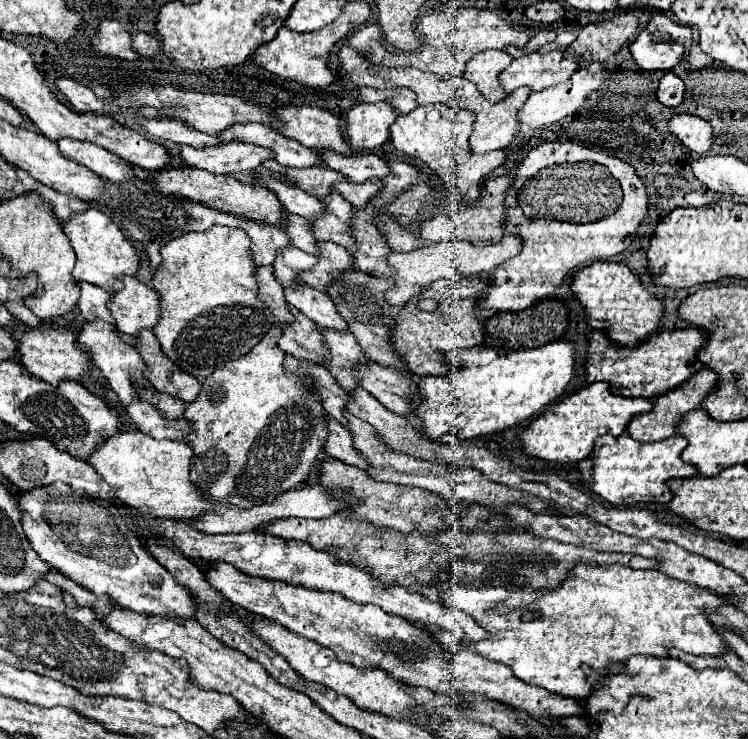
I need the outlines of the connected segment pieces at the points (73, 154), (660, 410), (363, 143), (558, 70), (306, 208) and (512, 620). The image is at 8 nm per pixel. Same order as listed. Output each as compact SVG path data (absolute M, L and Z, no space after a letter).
M59 139L57 145L65 157L85 165L87 169L95 171L97 175L101 175L111 183L127 183L135 179L133 165L121 161L121 157L109 153L103 147L97 147L95 143L77 141L77 139Z
M705 367L705 369L697 371L689 381L685 381L683 385L679 385L677 389L673 389L673 391L657 397L655 407L649 413L641 413L641 415L633 417L633 421L629 423L627 433L633 439L637 439L637 441L647 441L647 443L663 441L663 439L669 439L669 437L677 435L677 425L681 423L681 417L685 417L685 413L689 413L693 409L699 409L701 401L705 401L705 397L709 393L713 393L713 389L717 389L717 375L713 373L713 369Z
M359 103L347 113L349 143L355 151L371 151L389 139L389 127L397 119L391 103Z
M553 49L549 53L533 51L513 59L499 79L509 93L521 85L531 87L533 91L541 91L545 87L565 83L577 67L579 59L567 55L565 49Z
M265 179L263 185L265 185L267 189L271 189L273 193L277 193L281 205L285 205L285 209L287 209L289 213L307 217L307 219L311 219L311 221L313 221L315 217L325 215L325 203L323 203L319 197L313 197L313 195L305 193L303 189L297 189L297 187L285 185L283 181L273 181L273 179Z
M577 565L573 575L555 591L539 597L529 605L531 611L539 611L541 617L537 621L523 621L521 611L509 611L505 615L493 613L493 605L507 599L505 587L461 587L453 585L451 591L441 599L447 607L459 609L469 613L483 629L489 631L487 641L467 643L469 649L481 653L491 661L505 663L513 669L515 677L529 685L545 687L551 693L559 693L565 697L573 697L577 701L585 701L595 689L587 681L587 669L593 671L607 671L607 675L621 673L623 661L629 655L653 655L653 657L667 657L669 649L681 649L693 655L721 655L727 649L725 639L715 631L709 615L713 615L719 607L731 605L731 597L721 597L717 593L709 593L709 589L701 589L697 585L689 585L685 581L677 581L667 573L659 573L657 569L651 571L635 571L625 565L611 565L611 567L595 567L595 565Z

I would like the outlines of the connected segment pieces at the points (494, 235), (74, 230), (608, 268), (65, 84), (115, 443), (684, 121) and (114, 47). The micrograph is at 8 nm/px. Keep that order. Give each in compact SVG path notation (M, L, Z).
M507 177L487 179L483 187L483 197L479 197L473 207L459 209L455 211L455 215L449 217L455 227L461 227L457 241L501 241L501 237L505 235L505 197L509 187L511 181Z
M89 209L81 215L63 221L63 229L71 239L71 247L77 255L77 265L73 269L73 277L77 281L87 281L109 293L117 293L117 289L121 289L121 277L137 275L139 253L135 251L133 243L125 237L125 233L99 209Z
M595 261L579 269L573 277L571 291L581 301L587 311L587 325L593 329L605 329L613 341L619 345L635 347L659 331L665 317L663 301L649 293L641 279L625 265L613 261Z
M57 79L55 85L71 101L73 109L79 113L99 113L103 109L103 99L99 99L89 87L73 79Z
M121 431L107 439L97 453L89 457L89 463L109 485L117 487L117 497L125 505L153 517L191 521L213 507L213 501L189 481L191 453L193 449L185 443L169 439L159 441L141 431Z
M675 115L669 123L671 133L695 153L709 153L713 147L713 127L709 121L695 115Z
M103 21L99 23L97 35L91 39L93 47L111 57L121 57L127 61L139 61L141 55L133 49L131 35L125 31L125 27L119 21Z

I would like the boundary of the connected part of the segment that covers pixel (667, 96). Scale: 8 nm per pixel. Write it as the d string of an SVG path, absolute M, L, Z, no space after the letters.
M665 73L663 79L659 81L657 99L665 107L677 107L683 101L683 93L685 93L685 83L675 73Z

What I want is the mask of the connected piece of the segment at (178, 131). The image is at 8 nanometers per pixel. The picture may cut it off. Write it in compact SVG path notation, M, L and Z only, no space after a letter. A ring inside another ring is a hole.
M149 119L149 121L141 121L141 125L157 139L173 141L179 145L191 145L197 149L201 149L205 145L221 145L223 143L219 137L209 137L207 133L201 133L177 119L159 119L159 121Z

